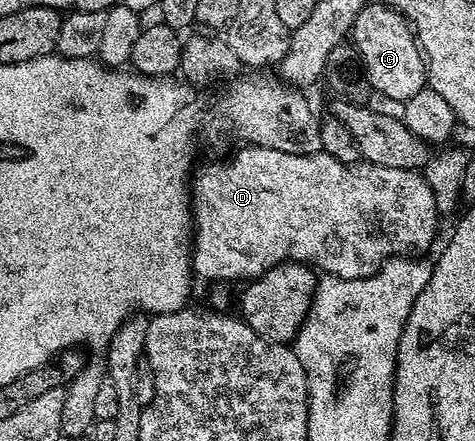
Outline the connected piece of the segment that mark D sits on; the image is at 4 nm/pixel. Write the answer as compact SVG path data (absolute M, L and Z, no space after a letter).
M258 144L252 146L241 146L241 149L234 154L230 160L221 160L218 164L209 164L206 168L198 167L195 175L191 180L191 207L193 210L193 271L198 277L201 276L205 280L217 280L213 282L225 282L221 280L241 280L240 282L255 280L267 270L271 270L277 264L287 264L290 262L308 262L310 265L316 266L322 273L330 276L338 276L339 278L367 278L371 274L375 274L388 260L394 256L411 256L416 257L418 254L425 254L425 251L433 244L433 239L437 236L437 219L439 213L437 211L437 203L435 202L435 194L431 190L431 186L426 182L424 175L420 171L399 170L391 166L379 166L378 164L370 164L368 162L358 162L355 164L344 164L339 162L339 158L333 158L331 154L326 152L312 152L311 154L287 154L283 150L271 150L264 148Z

